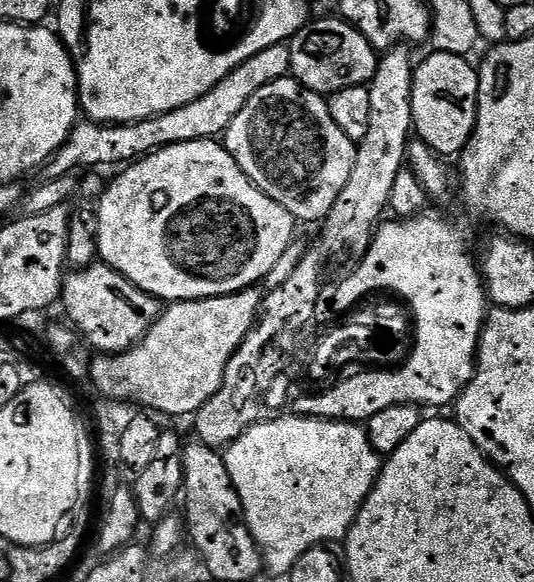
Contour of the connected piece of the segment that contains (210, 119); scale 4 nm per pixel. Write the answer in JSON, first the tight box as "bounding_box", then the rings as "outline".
{"bounding_box":[44,45,290,179],"outline":[[[289,45],[264,48],[264,52],[256,52],[244,64],[240,64],[212,92],[204,92],[200,100],[192,100],[192,104],[184,104],[184,108],[176,108],[167,114],[161,114],[155,118],[149,118],[143,122],[131,122],[129,124],[103,124],[82,120],[75,125],[74,131],[68,136],[68,140],[54,153],[53,158],[46,163],[44,174],[47,179],[59,178],[65,174],[78,172],[81,166],[118,166],[137,162],[138,159],[152,154],[156,150],[162,150],[172,144],[184,144],[196,140],[217,139],[225,135],[226,129],[240,116],[240,110],[265,88],[276,80],[287,77],[290,69]]]}

